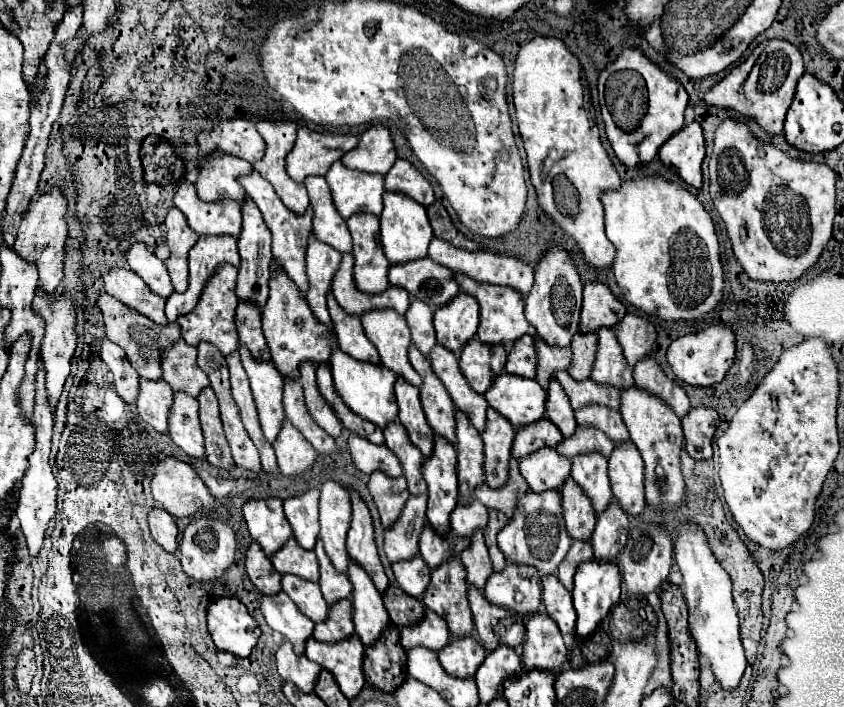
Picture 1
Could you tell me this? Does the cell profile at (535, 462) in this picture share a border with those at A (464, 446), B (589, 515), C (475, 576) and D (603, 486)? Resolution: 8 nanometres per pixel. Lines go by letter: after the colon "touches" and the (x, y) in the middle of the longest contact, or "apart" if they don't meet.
A: apart
B: touches (564, 481)
C: apart
D: touches (570, 467)

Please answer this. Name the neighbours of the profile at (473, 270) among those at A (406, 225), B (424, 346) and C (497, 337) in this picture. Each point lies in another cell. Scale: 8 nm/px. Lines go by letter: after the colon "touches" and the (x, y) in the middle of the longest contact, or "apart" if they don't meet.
A: touches (428, 245)
B: apart
C: touches (491, 283)

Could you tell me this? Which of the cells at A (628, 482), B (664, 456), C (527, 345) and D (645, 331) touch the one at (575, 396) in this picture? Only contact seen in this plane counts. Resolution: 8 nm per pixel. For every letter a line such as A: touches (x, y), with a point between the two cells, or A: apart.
A: apart
B: touches (619, 400)
C: apart
D: apart

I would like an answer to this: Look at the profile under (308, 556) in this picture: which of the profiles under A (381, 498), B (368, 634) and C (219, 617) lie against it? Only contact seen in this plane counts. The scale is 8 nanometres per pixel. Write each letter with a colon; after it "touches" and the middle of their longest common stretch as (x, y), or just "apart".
A: apart
B: apart
C: apart

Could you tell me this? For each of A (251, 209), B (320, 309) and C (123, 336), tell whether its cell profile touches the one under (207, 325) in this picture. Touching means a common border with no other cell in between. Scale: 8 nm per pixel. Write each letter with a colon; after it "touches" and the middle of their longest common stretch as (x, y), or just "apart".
A: touches (236, 284)
B: apart
C: touches (180, 329)

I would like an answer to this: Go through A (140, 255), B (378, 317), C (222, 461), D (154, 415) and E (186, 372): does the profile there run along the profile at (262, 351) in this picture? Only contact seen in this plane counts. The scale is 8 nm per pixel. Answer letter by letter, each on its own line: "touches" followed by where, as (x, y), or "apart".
A: apart
B: apart
C: apart
D: apart
E: apart

